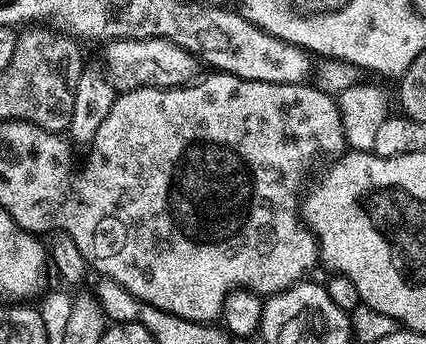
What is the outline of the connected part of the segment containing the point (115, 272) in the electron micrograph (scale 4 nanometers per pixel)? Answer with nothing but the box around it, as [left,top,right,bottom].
[26,71,348,323]

